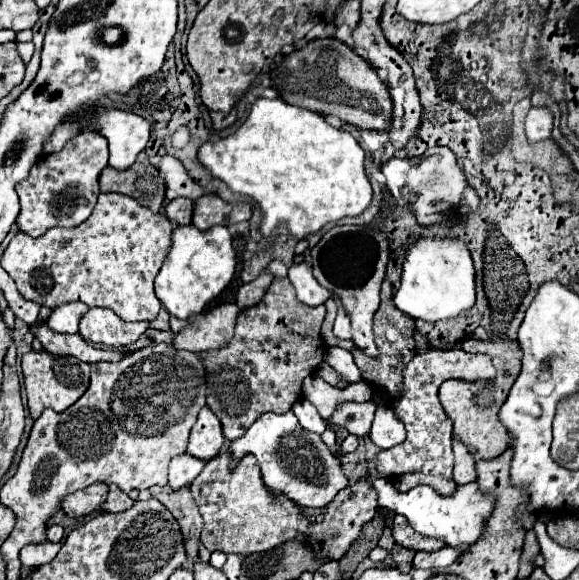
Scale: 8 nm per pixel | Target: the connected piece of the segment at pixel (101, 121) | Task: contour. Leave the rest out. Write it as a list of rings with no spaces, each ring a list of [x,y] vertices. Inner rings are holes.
[[[98,107],[92,119],[86,123],[78,121],[78,125],[80,131],[98,131],[108,139],[110,165],[114,169],[128,169],[136,161],[136,155],[144,151],[150,139],[150,123],[144,117],[114,107]]]

